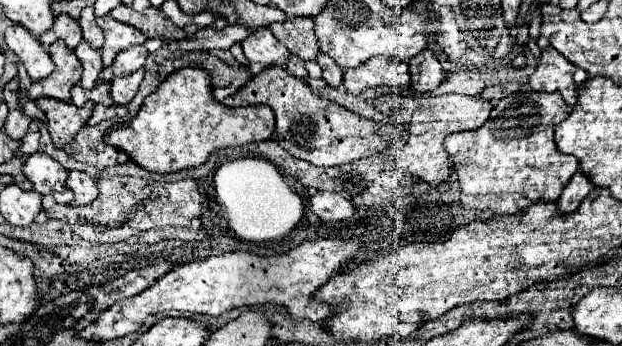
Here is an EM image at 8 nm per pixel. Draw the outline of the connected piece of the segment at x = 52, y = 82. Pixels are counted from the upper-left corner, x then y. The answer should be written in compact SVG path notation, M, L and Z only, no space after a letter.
M52 43L48 47L48 53L54 61L54 71L48 75L48 79L42 79L40 83L32 83L26 95L32 101L40 97L70 101L70 89L80 81L82 63L76 59L74 51L68 51L62 43Z

